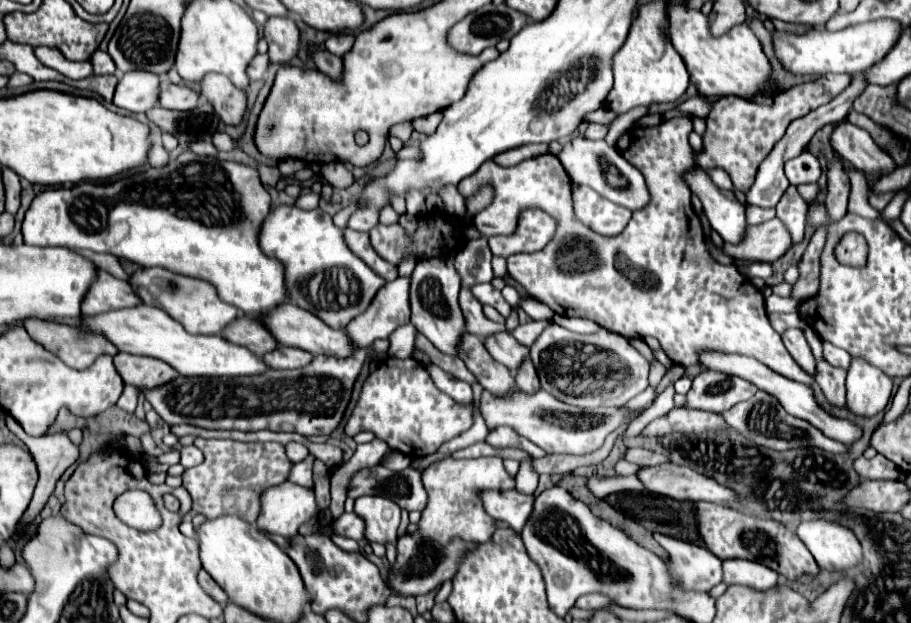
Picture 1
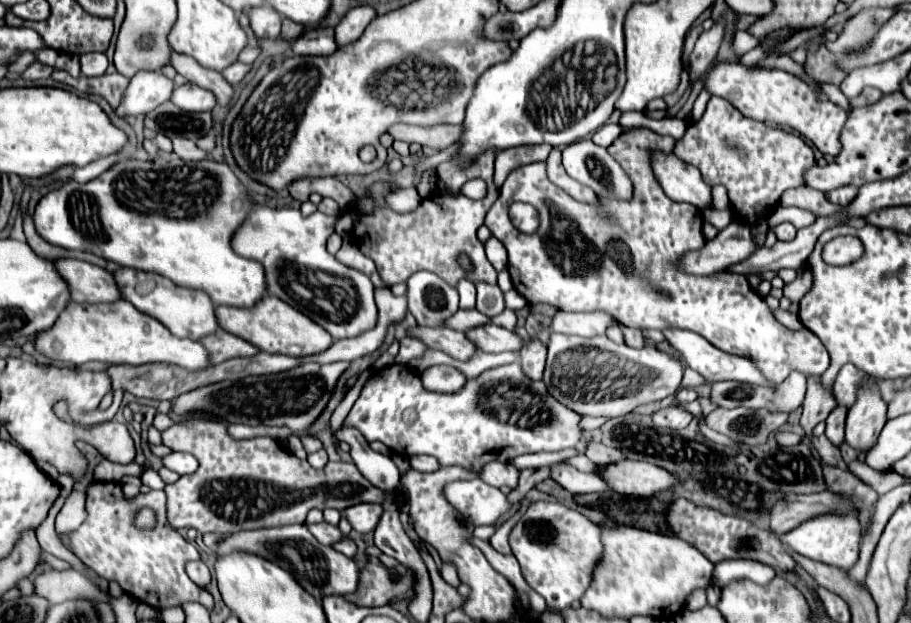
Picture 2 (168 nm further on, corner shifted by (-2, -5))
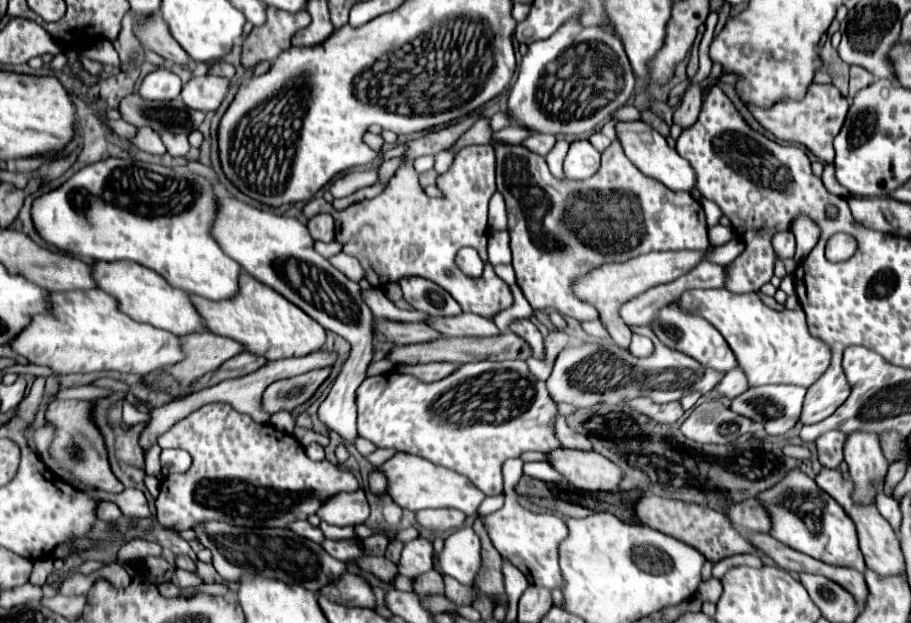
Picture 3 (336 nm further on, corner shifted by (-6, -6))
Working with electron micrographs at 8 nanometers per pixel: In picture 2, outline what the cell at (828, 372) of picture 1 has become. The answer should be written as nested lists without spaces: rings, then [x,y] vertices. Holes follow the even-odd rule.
[[[836,405],[832,413],[826,419],[826,437],[834,443],[840,445],[844,441],[844,421],[846,421],[848,409],[844,405]]]

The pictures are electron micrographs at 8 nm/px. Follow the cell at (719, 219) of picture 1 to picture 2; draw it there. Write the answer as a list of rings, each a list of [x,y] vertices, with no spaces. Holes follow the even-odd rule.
[[[662,153],[654,155],[652,167],[670,199],[696,205],[700,211],[712,207],[712,187],[706,185],[698,169],[682,163],[676,155]]]

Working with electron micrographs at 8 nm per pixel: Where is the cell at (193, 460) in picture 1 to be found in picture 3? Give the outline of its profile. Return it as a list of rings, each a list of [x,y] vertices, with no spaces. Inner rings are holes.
[[[162,450],[160,454],[160,464],[162,464],[162,474],[174,474],[174,472],[186,472],[190,468],[190,454],[184,450]]]

